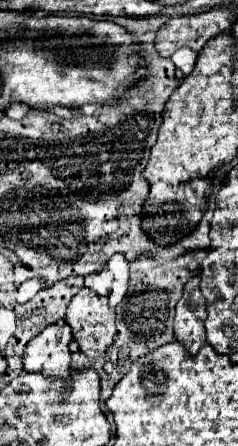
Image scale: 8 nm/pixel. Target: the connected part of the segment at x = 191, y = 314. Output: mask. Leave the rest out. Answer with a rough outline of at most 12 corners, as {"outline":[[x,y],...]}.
{"outline":[[192,277],[176,305],[176,341],[206,345],[206,299]]}

